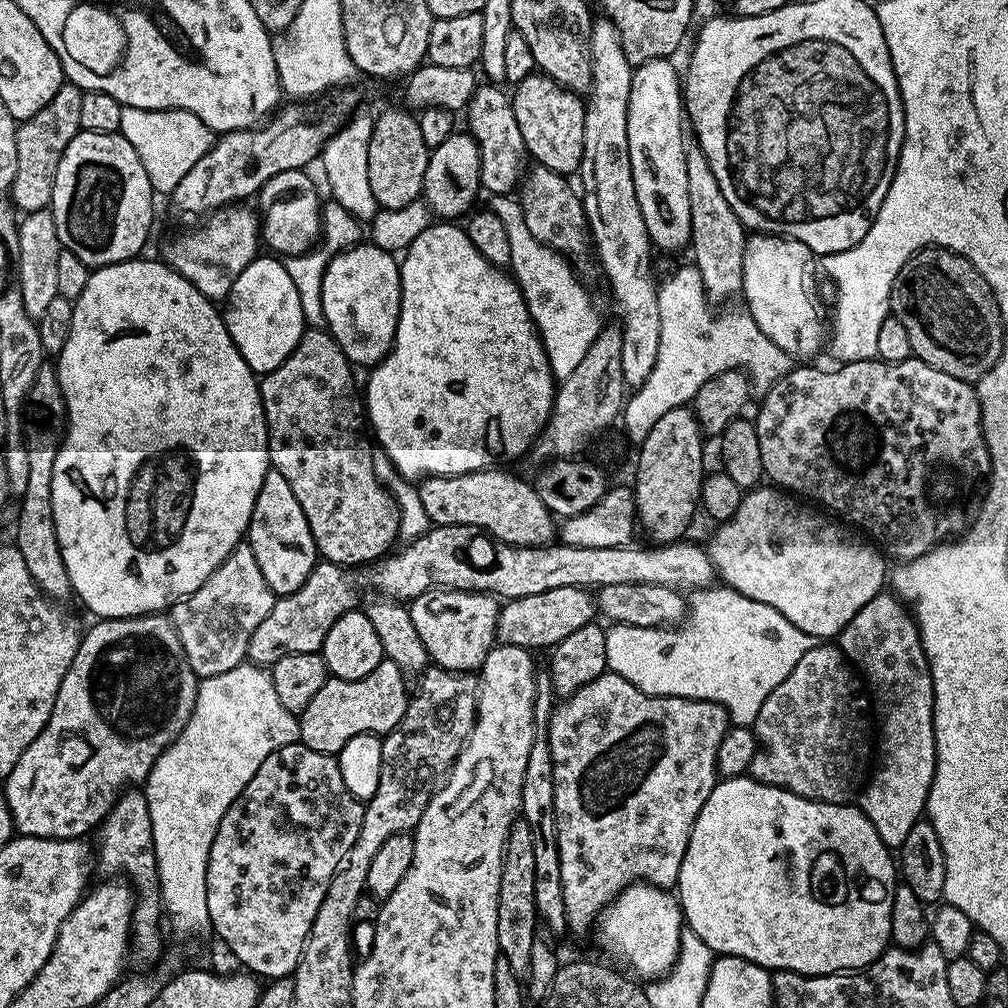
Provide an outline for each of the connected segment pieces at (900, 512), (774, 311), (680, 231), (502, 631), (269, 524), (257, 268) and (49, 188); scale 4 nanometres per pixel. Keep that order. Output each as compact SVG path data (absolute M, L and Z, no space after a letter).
M873 358L849 364L841 363L836 367L840 368L832 368L829 372L824 368L793 367L792 371L787 372L772 389L763 393L761 400L764 401L760 404L760 413L754 416L754 423L758 434L758 446L762 450L765 477L776 476L775 483L781 489L797 497L805 496L808 500L817 500L821 504L819 505L821 509L829 508L824 510L829 513L837 512L837 514L832 513L837 517L845 516L840 518L857 529L865 528L869 532L867 535L891 559L893 556L893 561L896 562L925 556L937 544L949 538L959 537L970 523L968 499L975 494L979 484L981 487L987 481L988 473L992 471L990 454L986 450L984 441L984 431L980 428L980 400L976 396L975 387L969 381L950 378L950 374L942 374L942 370L934 370L934 366L915 358L893 364Z
M752 234L744 241L742 254L742 300L745 300L748 315L754 318L758 330L774 342L786 354L793 358L812 356L820 347L826 344L826 328L820 325L820 316L808 297L808 259L813 259L814 253L801 242L792 240L789 236L769 236L767 234Z
M671 59L651 60L633 71L630 106L626 114L626 142L630 142L630 170L634 174L634 194L642 206L648 237L664 252L687 249L692 238L690 226L690 186L686 178L685 107L682 76Z
M558 586L558 590L545 590L543 594L529 594L526 598L501 603L496 639L499 643L519 648L551 650L558 642L562 642L562 638L574 634L574 630L593 623L597 616L596 602L589 589Z
M269 470L262 482L262 490L258 490L258 498L248 523L246 543L250 550L254 550L258 570L262 570L262 578L266 578L266 586L270 586L276 598L294 594L294 590L298 590L298 586L310 578L312 569L318 563L314 534L310 534L310 522L306 522L306 514L302 514L302 506L298 506L298 498L294 498L290 482L286 482L286 478L274 470Z
M257 256L251 264L242 270L242 274L235 279L234 286L231 287L231 293L226 298L223 318L227 332L238 346L239 353L245 358L246 364L250 366L252 372L263 376L266 373L273 372L278 366L284 364L296 348L298 342L306 331L306 321L302 314L301 296L294 282L290 279L287 265L277 257Z
M65 82L61 84L58 94L54 94L54 98L50 98L50 102L46 102L46 106L42 106L42 110L38 110L38 114L34 114L34 118L19 121L16 130L18 134L18 171L14 173L12 203L21 213L43 212L51 205L54 178L58 174L58 162L62 162L62 154L66 154L66 146L70 146L70 142L82 131L80 116L83 97L84 92L77 84Z

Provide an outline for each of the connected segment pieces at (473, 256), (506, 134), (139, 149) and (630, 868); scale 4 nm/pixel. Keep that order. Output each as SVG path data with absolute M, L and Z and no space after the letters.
M436 222L418 238L403 253L400 260L400 317L398 330L392 343L388 357L371 369L368 376L368 396L366 392L366 420L370 425L371 435L375 443L388 455L390 463L396 467L400 476L405 476L413 482L425 476L461 476L467 472L477 472L483 468L499 465L500 460L512 460L529 451L535 445L544 425L548 422L548 415L552 413L552 404L556 401L557 381L550 370L550 362L546 358L544 343L540 331L530 318L530 310L520 293L520 286L505 269L495 268L470 242L467 231L452 222Z
M484 82L468 99L467 131L476 139L480 151L480 186L485 193L492 192L493 197L511 193L521 183L525 171L526 149L522 130L518 130L518 118L514 118L512 102L507 91L492 82Z
M124 107L119 133L126 138L126 142L130 142L130 146L134 146L142 167L146 169L146 178L150 178L150 186L156 194L172 193L190 168L214 143L212 129L206 126L206 122L202 122L202 118L198 118L198 114L177 108L142 110Z
M611 670L594 678L594 682L586 682L586 686L579 688L572 696L563 697L553 707L552 716L548 720L548 741L554 762L554 814L558 834L558 862L562 862L562 898L566 902L569 933L584 932L591 924L593 927L599 921L600 913L612 903L613 898L623 888L627 888L630 884L643 882L665 890L675 885L682 866L682 858L686 854L686 846L690 842L694 822L706 798L710 798L718 782L716 770L718 746L729 731L728 712L720 704L709 700L691 700L681 696L651 696L638 690L634 682L622 678L622 674Z

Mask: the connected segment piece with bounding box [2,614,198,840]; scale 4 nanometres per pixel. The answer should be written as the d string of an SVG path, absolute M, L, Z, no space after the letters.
M149 614L147 616L126 616L122 620L107 618L96 622L92 629L85 631L80 637L80 645L74 654L74 662L70 662L70 670L66 670L66 678L62 678L62 686L58 686L58 698L54 698L54 710L50 714L50 722L26 746L26 754L18 758L18 766L10 770L3 781L2 795L6 798L8 809L12 815L12 827L21 836L37 836L51 840L75 840L87 837L93 830L100 827L108 816L108 811L116 805L116 797L133 786L143 785L147 780L154 762L182 734L186 722L196 705L196 689L198 678L194 670L190 670L190 662L186 662L186 654L182 650L182 642L174 630L171 619L164 614Z

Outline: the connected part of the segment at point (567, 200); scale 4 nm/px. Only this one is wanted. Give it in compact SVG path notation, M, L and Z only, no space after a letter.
M541 164L529 167L518 188L518 203L520 212L524 215L526 230L530 230L532 237L545 244L547 248L559 252L580 269L588 264L590 233L581 193L575 187L572 189L568 185L568 180L567 175L550 170Z

